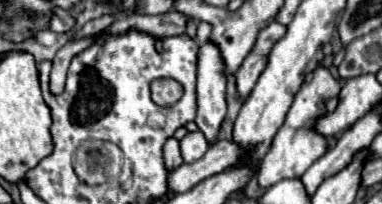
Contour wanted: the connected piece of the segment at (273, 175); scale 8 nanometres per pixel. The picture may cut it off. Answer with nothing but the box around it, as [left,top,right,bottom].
[259,64,343,188]

